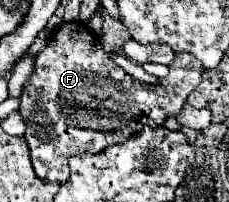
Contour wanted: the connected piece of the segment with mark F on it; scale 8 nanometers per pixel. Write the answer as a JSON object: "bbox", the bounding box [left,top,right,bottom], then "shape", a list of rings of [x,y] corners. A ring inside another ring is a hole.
{"bbox":[19,21,205,183],"shape":[[[69,21],[63,23],[57,33],[51,35],[47,47],[35,57],[33,73],[23,85],[21,93],[21,105],[19,113],[27,125],[25,139],[31,149],[31,161],[33,169],[39,179],[43,181],[57,181],[63,183],[69,177],[69,165],[67,159],[71,155],[81,153],[101,153],[111,143],[127,141],[131,133],[139,131],[139,125],[163,125],[167,115],[177,115],[177,111],[183,107],[187,95],[199,85],[201,71],[205,67],[195,61],[195,57],[181,53],[181,71],[177,71],[177,77],[181,77],[181,83],[177,79],[177,85],[173,87],[157,87],[157,85],[141,85],[131,75],[127,75],[121,67],[113,63],[113,59],[103,51],[99,39],[87,31],[83,23]]]}

